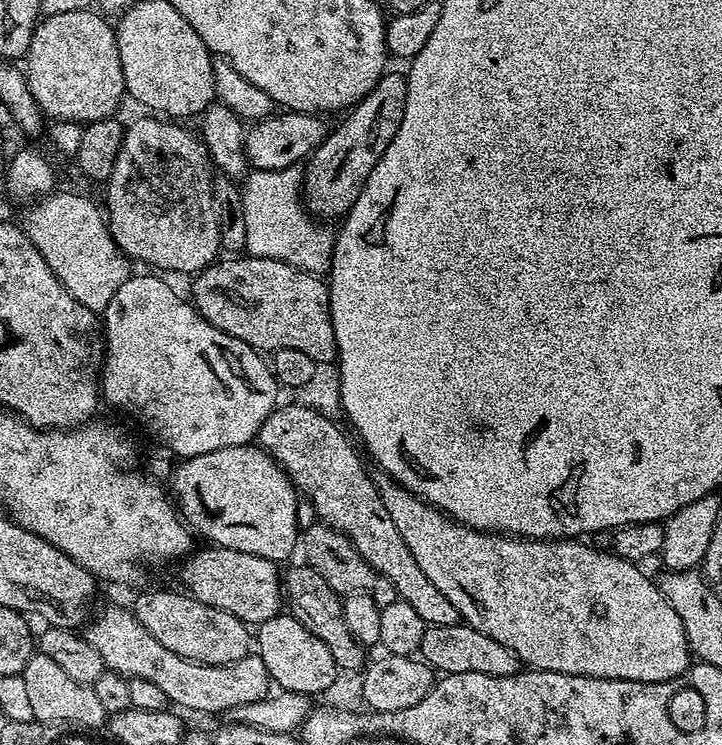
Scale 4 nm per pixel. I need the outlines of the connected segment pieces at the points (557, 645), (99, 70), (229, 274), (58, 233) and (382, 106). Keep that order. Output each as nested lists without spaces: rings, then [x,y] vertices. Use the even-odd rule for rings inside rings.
[[[387,478],[381,479],[378,484],[380,497],[386,506],[386,514],[398,526],[398,534],[402,534],[402,542],[406,542],[414,562],[438,586],[438,591],[458,610],[461,621],[469,624],[474,630],[494,638],[494,642],[502,642],[518,659],[521,665],[537,672],[557,672],[558,674],[574,674],[575,676],[589,676],[590,678],[610,678],[611,680],[629,680],[630,682],[666,682],[673,680],[690,667],[694,657],[689,651],[686,634],[682,630],[682,618],[674,614],[674,606],[666,602],[666,598],[660,593],[657,581],[652,580],[643,572],[639,563],[623,560],[611,550],[599,552],[591,548],[588,542],[581,542],[576,538],[561,538],[558,540],[530,540],[519,536],[509,536],[498,532],[479,532],[477,528],[469,528],[467,524],[460,524],[451,516],[445,516],[443,512],[433,508],[431,504],[425,504],[418,499],[413,492],[406,491],[401,484],[397,484]]]
[[[87,8],[86,10],[70,10],[67,14],[44,16],[37,23],[28,47],[26,75],[30,94],[34,94],[34,102],[38,102],[40,111],[49,121],[83,126],[117,115],[116,107],[119,106],[120,99],[125,99],[126,96],[124,75],[122,62],[118,58],[116,29],[111,23],[108,25],[103,18],[105,19],[99,11]]]
[[[240,254],[235,258],[224,259],[209,264],[203,272],[195,273],[193,279],[196,281],[192,284],[190,300],[200,316],[206,318],[206,322],[264,354],[271,354],[283,348],[302,350],[302,354],[314,358],[318,366],[324,366],[331,360],[333,363],[337,359],[332,315],[328,309],[328,285],[317,273],[303,272],[301,268],[295,268],[274,258]]]
[[[53,190],[37,199],[28,212],[26,231],[30,242],[38,246],[38,254],[46,258],[46,266],[66,286],[66,290],[82,306],[97,314],[110,306],[110,298],[118,294],[118,286],[130,275],[130,261],[114,242],[105,213],[88,196],[76,192]]]
[[[385,71],[374,86],[374,90],[370,90],[370,94],[366,94],[364,99],[343,117],[344,124],[338,125],[337,128],[333,127],[320,143],[320,147],[315,148],[311,156],[307,157],[302,168],[302,203],[313,217],[325,216],[326,219],[332,220],[335,216],[337,218],[347,216],[366,178],[370,178],[370,170],[374,170],[378,158],[382,158],[386,146],[390,146],[394,134],[398,134],[398,126],[402,126],[402,114],[406,110],[408,78],[403,71],[392,71]]]

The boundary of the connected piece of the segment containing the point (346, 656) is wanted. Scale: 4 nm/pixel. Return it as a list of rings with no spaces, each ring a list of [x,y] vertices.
[[[299,563],[294,565],[289,572],[285,571],[282,576],[287,611],[298,622],[302,622],[302,626],[306,626],[306,630],[310,630],[314,638],[322,638],[322,642],[326,642],[326,650],[334,654],[337,669],[345,668],[360,672],[366,664],[366,659],[364,660],[366,652],[356,641],[354,634],[350,634],[350,629],[346,626],[346,618],[342,618],[344,602],[341,593],[334,591],[327,584],[326,578],[318,574],[318,570],[309,568],[307,563]]]

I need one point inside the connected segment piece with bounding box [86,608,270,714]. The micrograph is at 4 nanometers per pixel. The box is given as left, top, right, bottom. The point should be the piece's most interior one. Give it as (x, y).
(125, 647)

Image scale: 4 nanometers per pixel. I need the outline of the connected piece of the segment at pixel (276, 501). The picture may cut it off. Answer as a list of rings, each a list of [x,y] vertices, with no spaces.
[[[255,443],[226,446],[210,454],[181,459],[172,473],[170,492],[184,523],[197,537],[205,536],[208,539],[205,541],[215,547],[242,550],[246,554],[258,554],[277,562],[283,562],[295,548],[297,551],[302,536],[296,513],[297,489],[280,468],[280,463]]]

